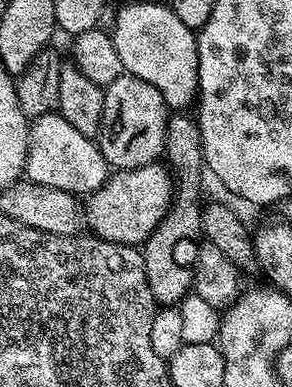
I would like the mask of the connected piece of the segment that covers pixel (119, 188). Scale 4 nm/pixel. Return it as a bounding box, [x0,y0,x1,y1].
[84,163,173,246]

